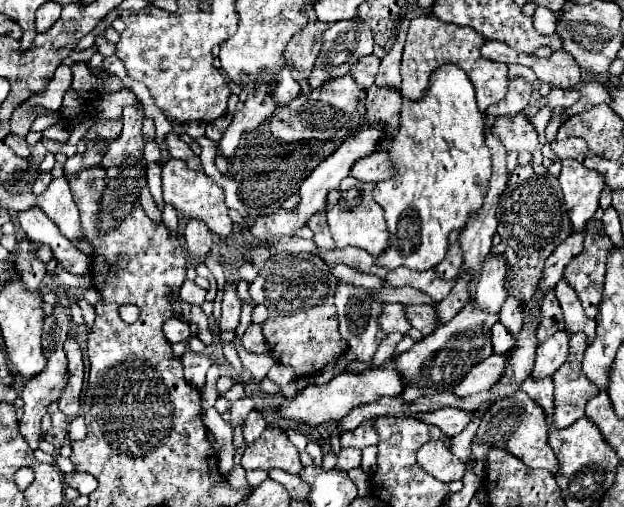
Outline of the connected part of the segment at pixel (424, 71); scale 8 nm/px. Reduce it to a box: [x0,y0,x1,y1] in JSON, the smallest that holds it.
[400,16,508,114]

